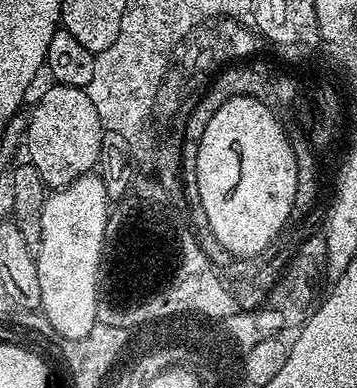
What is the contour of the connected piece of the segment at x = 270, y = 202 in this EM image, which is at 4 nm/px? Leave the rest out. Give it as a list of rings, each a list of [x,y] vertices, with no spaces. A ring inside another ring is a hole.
[[[233,96],[212,114],[212,119],[208,122],[208,127],[204,130],[204,138],[200,138],[198,143],[198,153],[196,154],[196,186],[200,194],[202,212],[208,214],[208,226],[212,226],[212,234],[216,234],[216,242],[224,246],[224,250],[231,257],[234,256],[258,256],[266,247],[271,247],[271,237],[279,230],[287,227],[288,214],[293,210],[294,199],[297,188],[297,162],[293,154],[293,146],[290,145],[290,137],[287,129],[277,120],[275,109],[268,107],[264,102],[258,101],[250,96]]]

